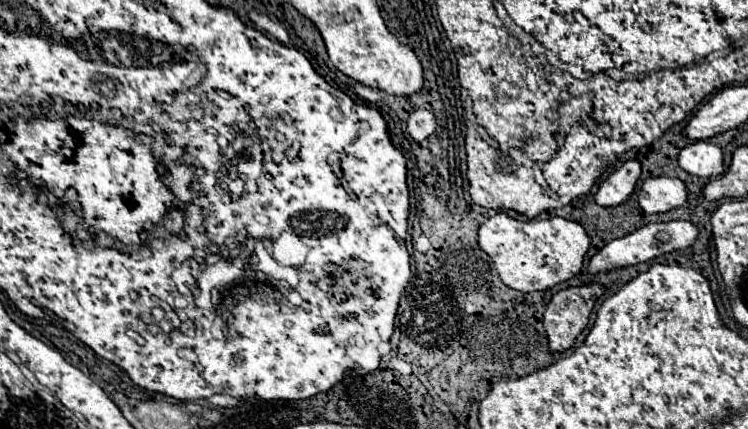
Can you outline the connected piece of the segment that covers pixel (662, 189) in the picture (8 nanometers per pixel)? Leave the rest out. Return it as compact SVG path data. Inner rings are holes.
M647 178L639 190L639 204L647 214L659 214L683 206L687 200L687 186L679 178Z

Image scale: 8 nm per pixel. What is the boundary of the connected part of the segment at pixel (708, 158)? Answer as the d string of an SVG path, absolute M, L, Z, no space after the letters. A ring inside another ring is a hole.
M697 140L681 148L679 166L697 178L715 178L725 172L721 148L705 140Z

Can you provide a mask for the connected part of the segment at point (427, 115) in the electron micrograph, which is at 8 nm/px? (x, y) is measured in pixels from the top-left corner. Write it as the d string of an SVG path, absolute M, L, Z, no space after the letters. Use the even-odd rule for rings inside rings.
M413 110L407 120L407 132L413 140L421 142L437 130L437 120L429 110Z

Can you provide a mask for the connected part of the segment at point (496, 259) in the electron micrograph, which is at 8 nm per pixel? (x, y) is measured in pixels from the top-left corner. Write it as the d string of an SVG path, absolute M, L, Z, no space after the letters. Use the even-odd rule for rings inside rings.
M501 212L479 228L479 246L491 256L503 284L519 292L535 292L549 290L579 274L591 240L585 228L573 220L521 220Z

